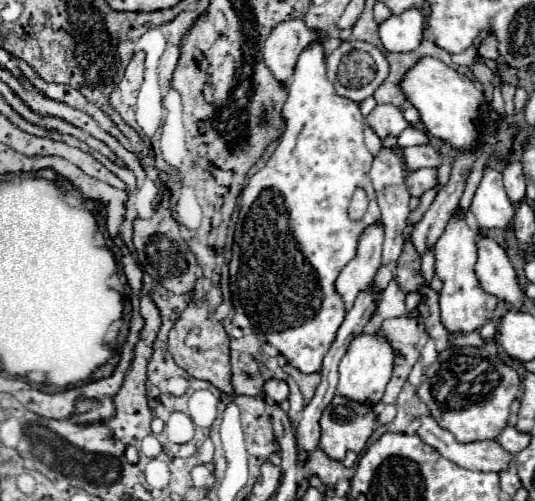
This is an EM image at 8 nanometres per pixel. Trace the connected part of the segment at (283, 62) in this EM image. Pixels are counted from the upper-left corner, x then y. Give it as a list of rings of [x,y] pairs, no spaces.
[[[291,19],[275,25],[263,47],[263,61],[277,81],[293,75],[299,53],[313,41],[313,31],[301,21]]]

